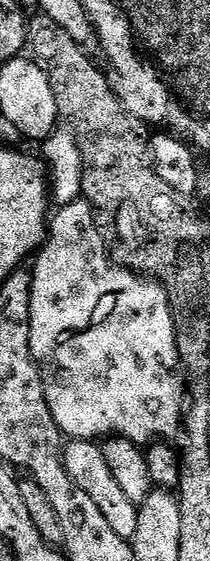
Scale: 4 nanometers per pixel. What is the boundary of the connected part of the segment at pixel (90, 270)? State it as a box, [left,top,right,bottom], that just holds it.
[30,201,186,445]

